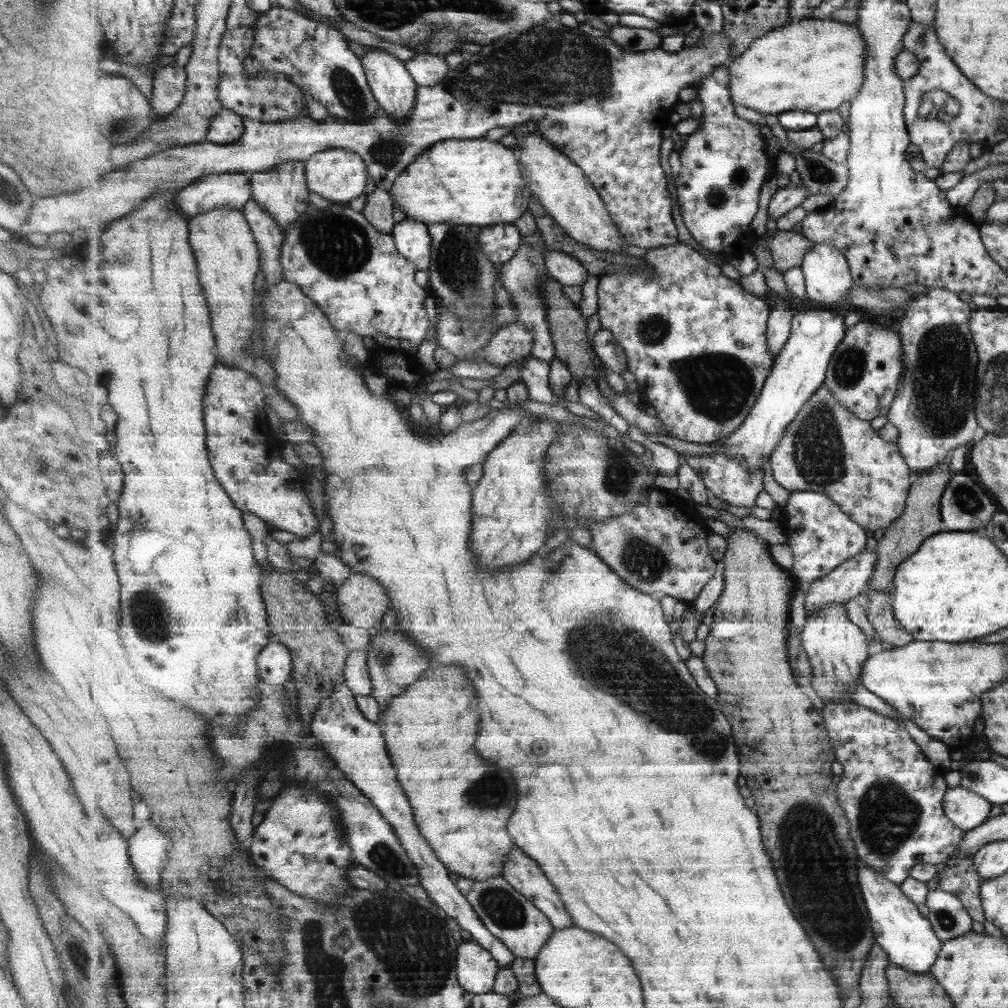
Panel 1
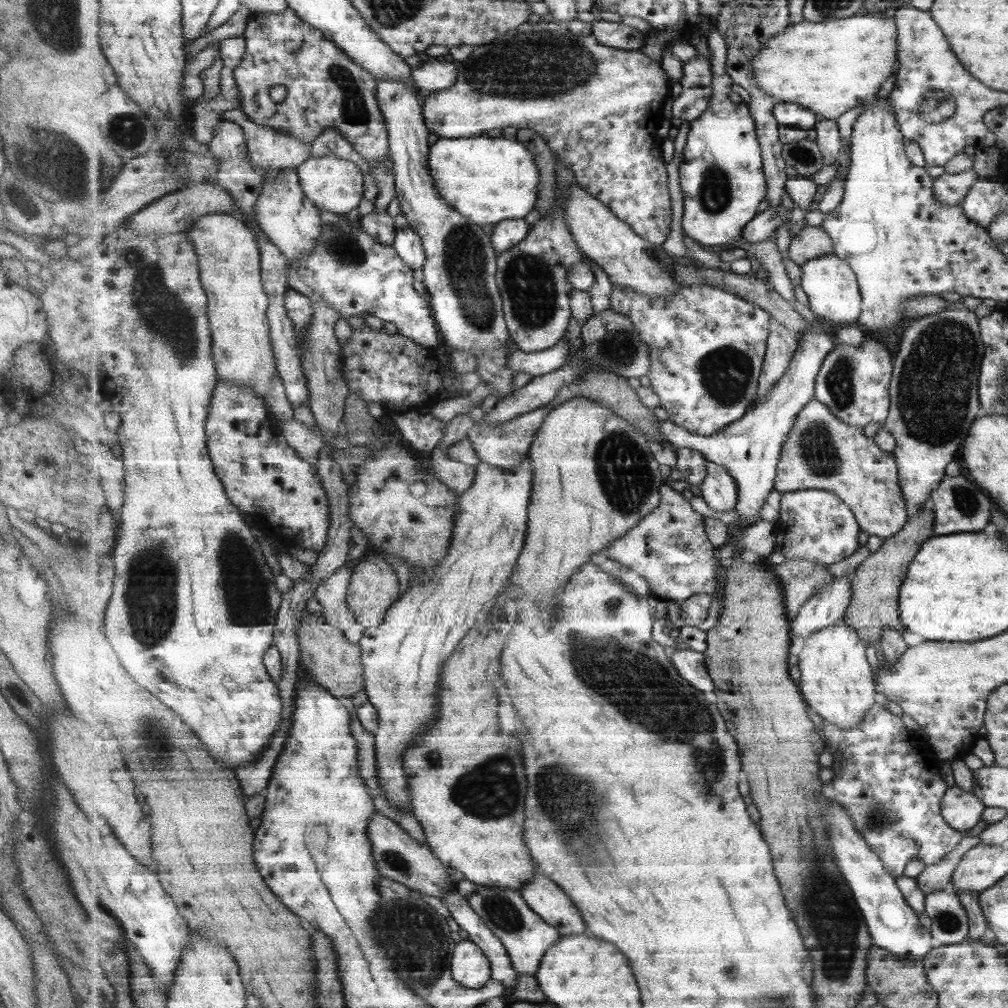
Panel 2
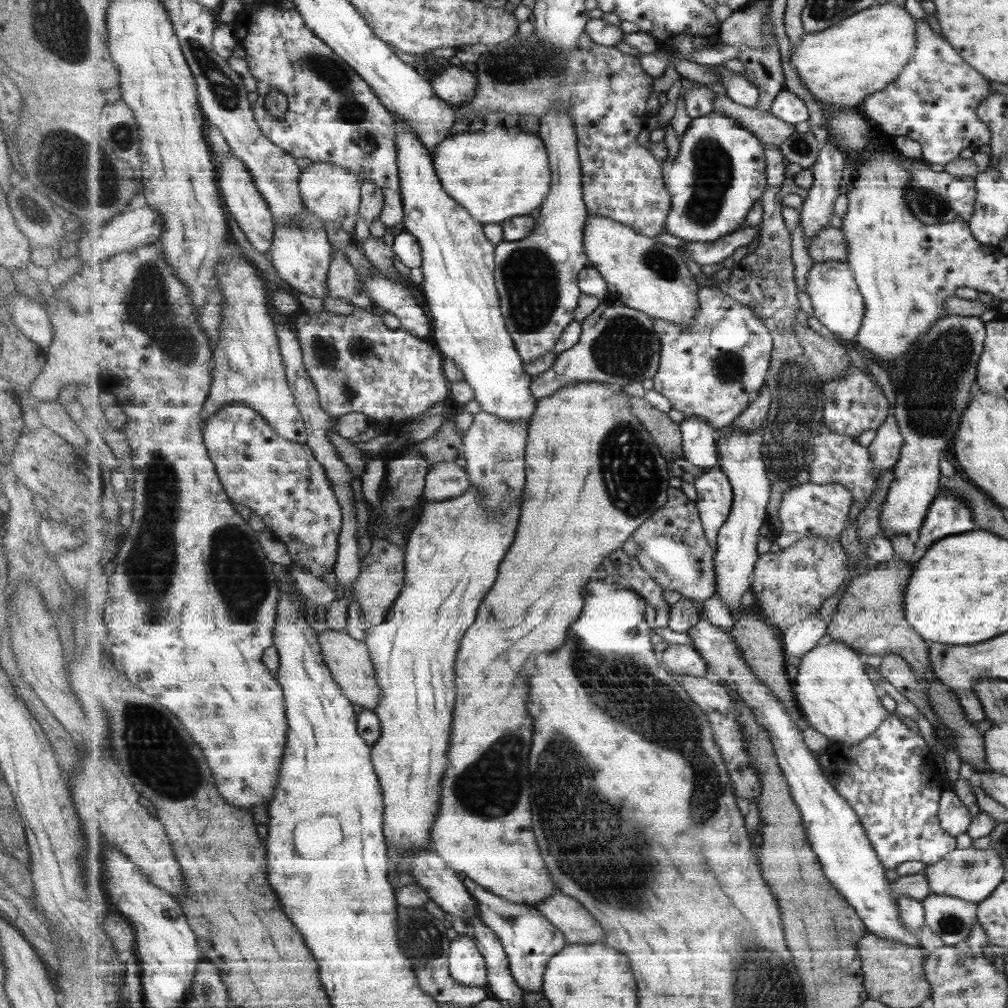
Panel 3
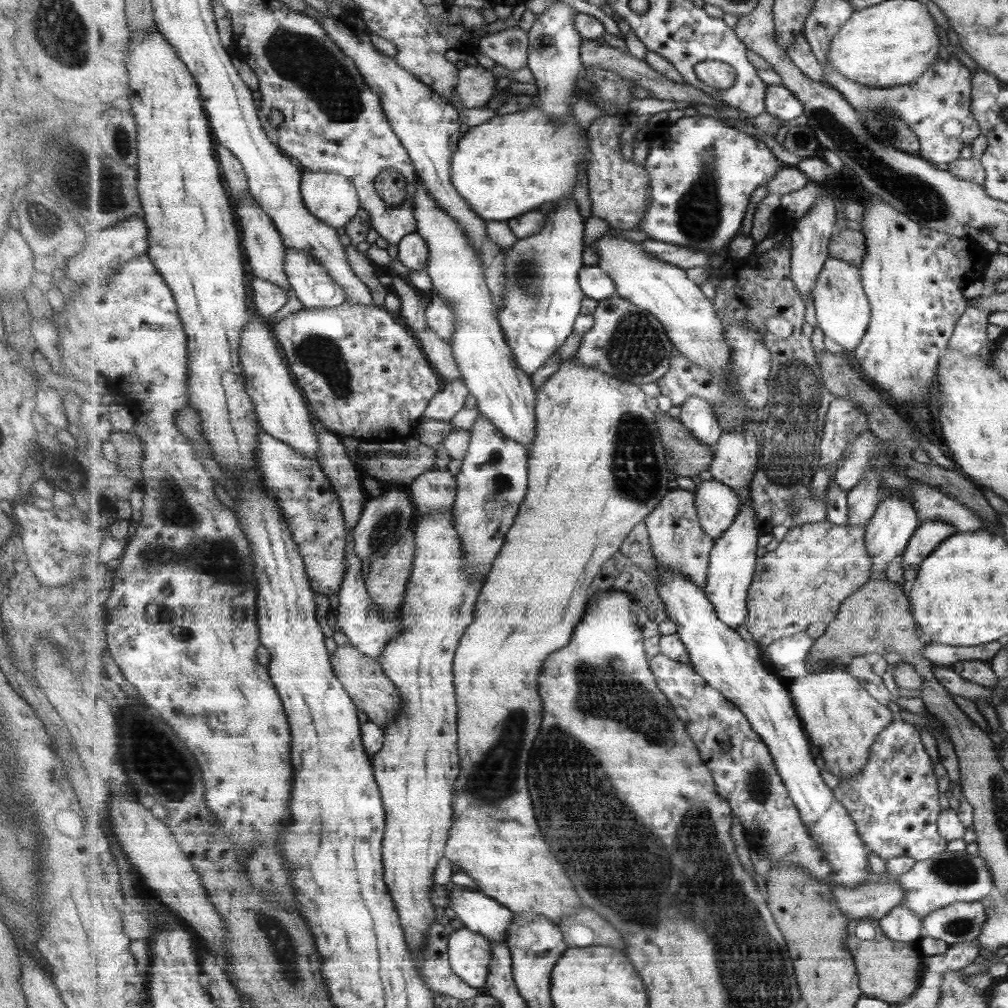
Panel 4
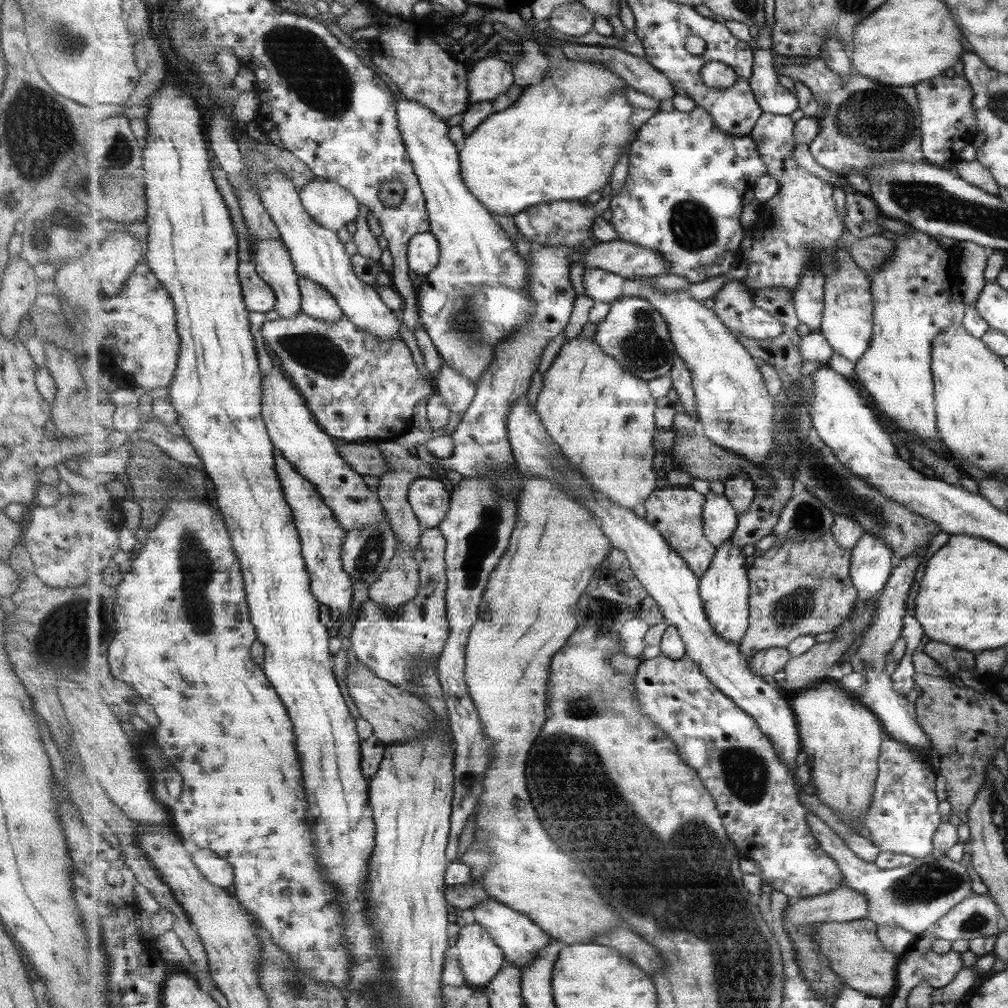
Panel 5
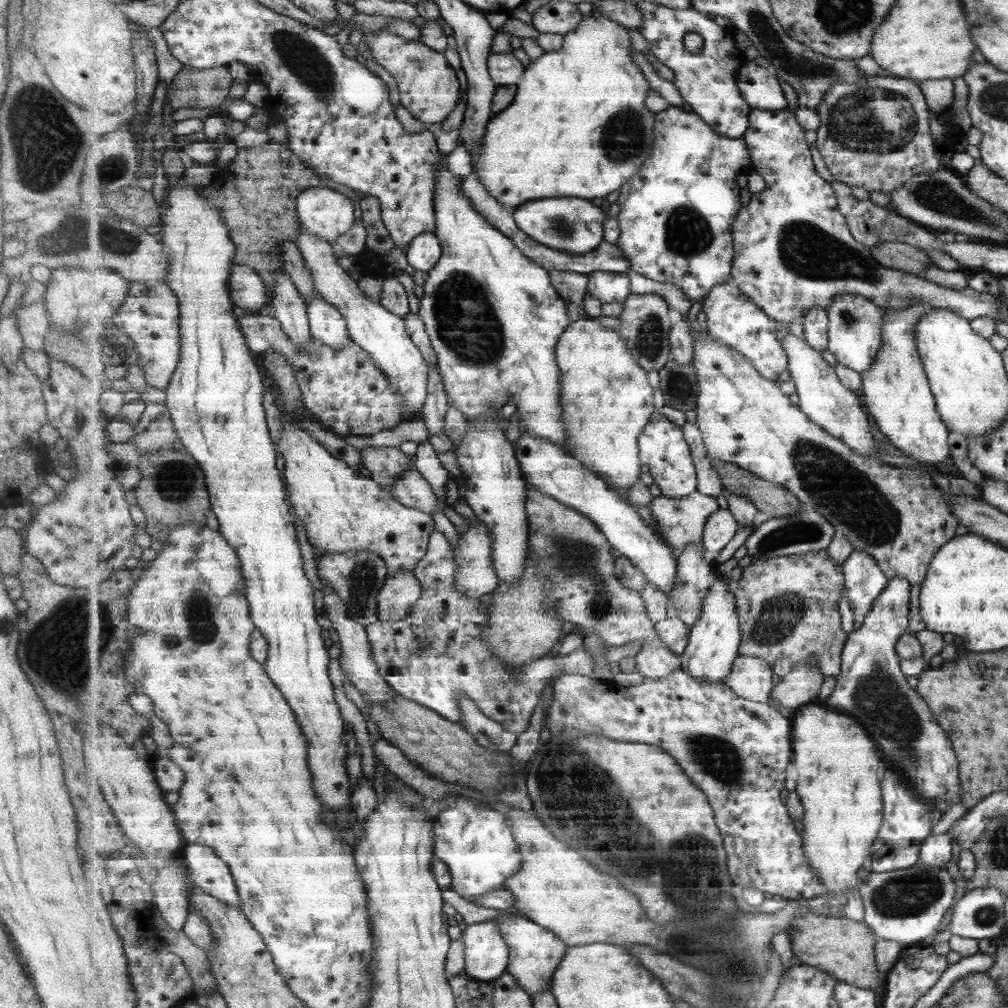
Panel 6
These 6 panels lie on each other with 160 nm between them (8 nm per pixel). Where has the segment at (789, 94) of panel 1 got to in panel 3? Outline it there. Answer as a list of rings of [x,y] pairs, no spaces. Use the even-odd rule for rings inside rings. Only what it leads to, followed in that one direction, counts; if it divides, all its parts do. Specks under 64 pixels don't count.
[[[875,4],[856,12],[839,24],[830,26],[827,30],[811,35],[806,33],[801,45],[791,45],[791,66],[796,69],[805,87],[819,104],[831,105],[836,111],[859,109],[866,96],[885,90],[910,62],[910,56],[916,50],[915,30],[916,22],[903,5]]]

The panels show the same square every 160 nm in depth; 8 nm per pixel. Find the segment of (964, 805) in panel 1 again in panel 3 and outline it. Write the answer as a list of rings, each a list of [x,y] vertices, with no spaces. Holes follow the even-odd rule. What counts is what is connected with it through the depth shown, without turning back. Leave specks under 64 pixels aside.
[[[947,788],[940,798],[940,827],[949,836],[956,837],[966,832],[971,822],[967,807]]]

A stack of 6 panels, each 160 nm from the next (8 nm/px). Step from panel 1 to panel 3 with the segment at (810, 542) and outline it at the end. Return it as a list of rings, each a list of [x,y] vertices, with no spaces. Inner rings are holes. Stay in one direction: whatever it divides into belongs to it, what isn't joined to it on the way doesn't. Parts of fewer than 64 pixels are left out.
[[[811,482],[788,490],[783,497],[779,520],[782,527],[775,537],[775,543],[784,549],[809,535],[841,540],[853,501],[853,493],[841,483],[822,485]]]

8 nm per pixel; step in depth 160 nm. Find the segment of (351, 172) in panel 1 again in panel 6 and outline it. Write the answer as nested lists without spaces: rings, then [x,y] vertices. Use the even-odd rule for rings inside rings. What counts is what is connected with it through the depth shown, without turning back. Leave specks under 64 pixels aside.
[[[325,186],[308,188],[298,196],[297,216],[302,228],[334,245],[357,218],[353,201]]]

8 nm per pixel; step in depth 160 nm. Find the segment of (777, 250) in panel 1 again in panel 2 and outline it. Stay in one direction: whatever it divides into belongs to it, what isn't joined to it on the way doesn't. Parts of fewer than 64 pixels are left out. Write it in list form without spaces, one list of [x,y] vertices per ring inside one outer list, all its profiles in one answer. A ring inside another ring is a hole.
[[[805,225],[792,238],[788,249],[788,258],[802,268],[809,263],[809,260],[834,253],[836,253],[835,242],[831,240],[831,236],[825,232],[823,227]]]

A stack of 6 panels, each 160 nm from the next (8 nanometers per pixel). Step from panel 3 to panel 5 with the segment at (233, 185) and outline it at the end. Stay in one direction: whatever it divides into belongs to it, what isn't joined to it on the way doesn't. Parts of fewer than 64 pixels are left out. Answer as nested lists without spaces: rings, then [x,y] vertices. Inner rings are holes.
[[[277,238],[266,239],[257,242],[257,251],[252,256],[257,273],[271,286],[277,296],[277,306],[275,311],[279,318],[295,318],[302,312],[302,290],[300,289],[299,276],[293,263],[291,254],[285,246],[283,240]]]

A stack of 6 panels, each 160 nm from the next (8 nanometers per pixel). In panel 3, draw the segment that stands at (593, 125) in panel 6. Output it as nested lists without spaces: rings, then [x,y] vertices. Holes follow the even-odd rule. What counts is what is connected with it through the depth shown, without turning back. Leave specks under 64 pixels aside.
[[[495,125],[495,127],[492,127],[491,129],[484,129],[475,133],[465,131],[457,135],[451,135],[438,146],[437,154],[433,156],[433,158],[437,174],[440,176],[445,190],[459,202],[459,204],[462,204],[470,213],[472,213],[475,220],[481,221],[483,224],[501,224],[506,220],[515,218],[515,216],[527,216],[528,214],[531,214],[531,210],[541,208],[552,187],[553,171],[549,160],[548,148],[544,143],[544,140],[540,136],[540,133],[525,131],[521,127],[508,129],[504,125]]]

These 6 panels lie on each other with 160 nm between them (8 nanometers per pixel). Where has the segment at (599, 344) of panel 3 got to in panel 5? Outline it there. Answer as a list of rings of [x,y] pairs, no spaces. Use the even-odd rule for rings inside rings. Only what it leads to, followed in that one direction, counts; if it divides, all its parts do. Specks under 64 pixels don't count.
[[[625,296],[611,304],[611,313],[599,324],[595,340],[606,353],[614,356],[625,370],[641,380],[670,376],[678,358],[671,328],[661,312],[641,296]]]

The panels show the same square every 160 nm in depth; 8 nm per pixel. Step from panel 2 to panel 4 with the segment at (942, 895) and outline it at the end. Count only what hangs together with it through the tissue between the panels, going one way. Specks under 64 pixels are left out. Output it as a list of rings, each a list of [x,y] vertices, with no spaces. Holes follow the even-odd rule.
[[[977,901],[953,902],[940,910],[935,910],[921,919],[922,935],[931,936],[935,940],[943,940],[947,945],[956,942],[969,942],[975,940],[985,924],[985,908]]]

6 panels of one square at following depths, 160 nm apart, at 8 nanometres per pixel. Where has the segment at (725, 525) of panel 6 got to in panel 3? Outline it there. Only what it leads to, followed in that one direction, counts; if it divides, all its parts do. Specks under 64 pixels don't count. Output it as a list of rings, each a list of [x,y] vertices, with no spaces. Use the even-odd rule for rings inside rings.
[[[719,464],[695,478],[693,484],[706,537],[712,547],[717,548],[720,530],[733,511],[734,488]]]

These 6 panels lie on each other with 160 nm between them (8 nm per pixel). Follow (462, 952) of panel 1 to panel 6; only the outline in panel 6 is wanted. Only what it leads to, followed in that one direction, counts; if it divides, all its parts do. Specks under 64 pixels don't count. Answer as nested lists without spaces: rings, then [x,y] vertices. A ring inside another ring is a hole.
[[[497,917],[469,925],[462,940],[466,946],[465,975],[494,982],[508,972],[512,948],[502,935]]]

